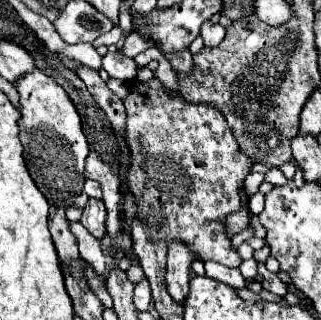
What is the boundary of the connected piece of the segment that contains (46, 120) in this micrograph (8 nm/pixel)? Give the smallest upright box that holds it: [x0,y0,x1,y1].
[17,69,89,209]

